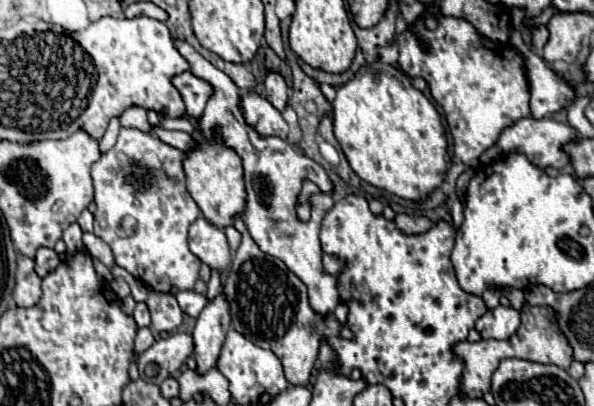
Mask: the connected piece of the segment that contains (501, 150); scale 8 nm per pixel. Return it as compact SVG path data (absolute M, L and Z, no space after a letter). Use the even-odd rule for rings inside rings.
M525 116L525 118L517 120L517 122L513 122L513 126L507 126L505 130L501 130L501 138L497 138L497 144L482 154L482 164L489 165L497 160L502 160L511 152L521 152L537 168L547 168L547 166L551 166L551 168L563 168L563 166L569 164L569 158L561 150L561 146L567 144L569 140L577 140L577 134L575 134L575 130L569 124L561 124L561 122L553 120L553 118L535 120L531 116Z

